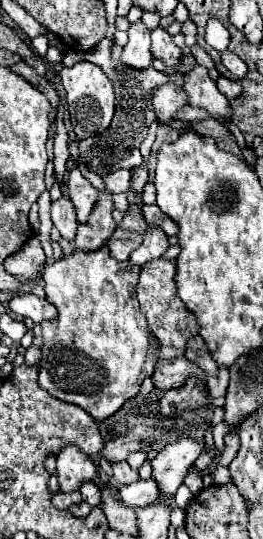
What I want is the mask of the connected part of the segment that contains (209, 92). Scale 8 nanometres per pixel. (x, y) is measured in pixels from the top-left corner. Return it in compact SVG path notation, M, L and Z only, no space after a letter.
M194 65L192 71L184 73L184 89L188 91L188 103L192 107L204 107L214 119L228 119L230 105L228 99L218 91L216 81L208 75L204 65Z

